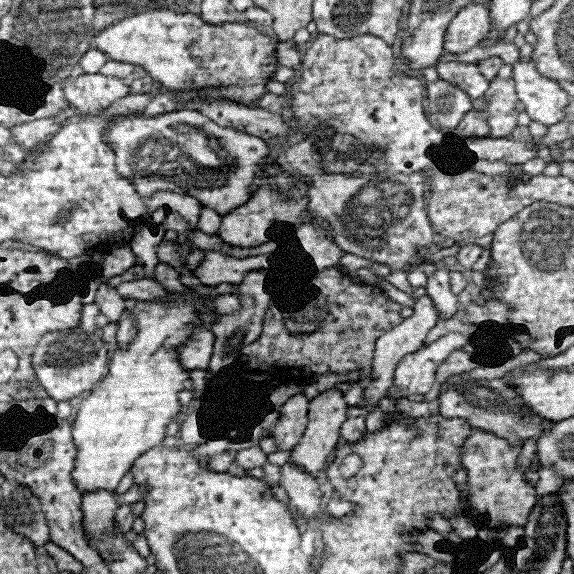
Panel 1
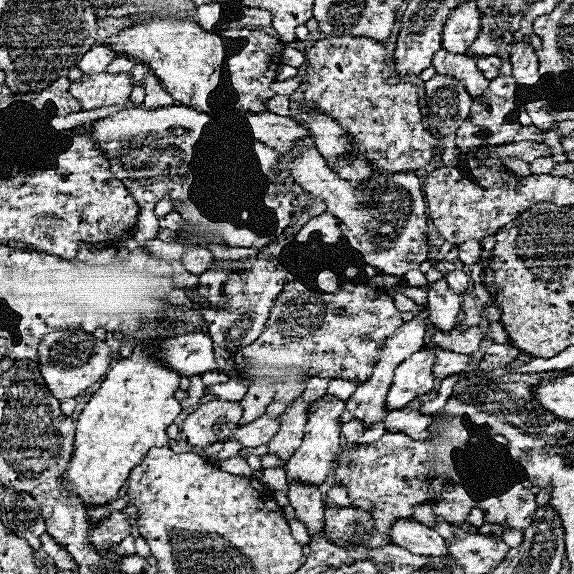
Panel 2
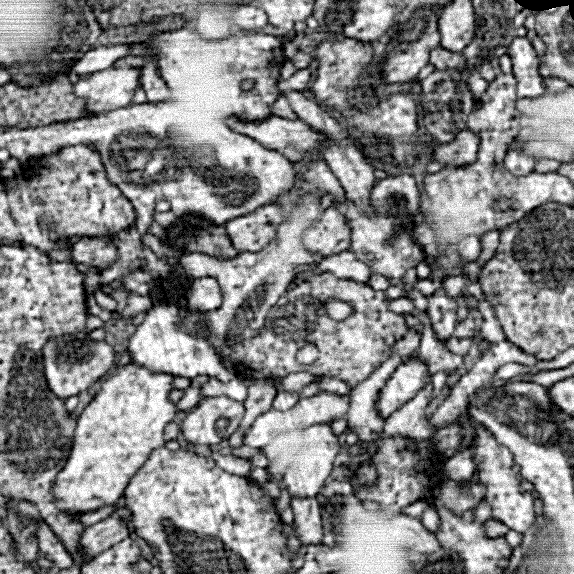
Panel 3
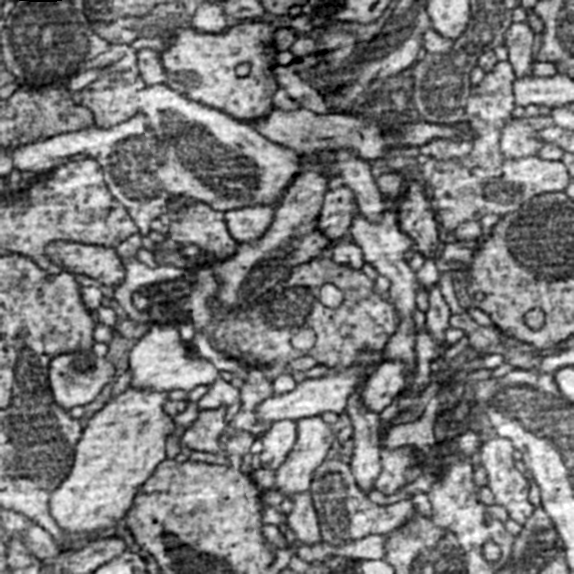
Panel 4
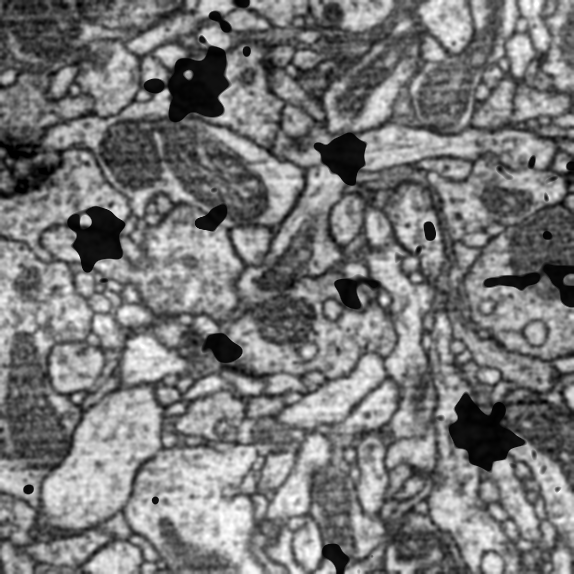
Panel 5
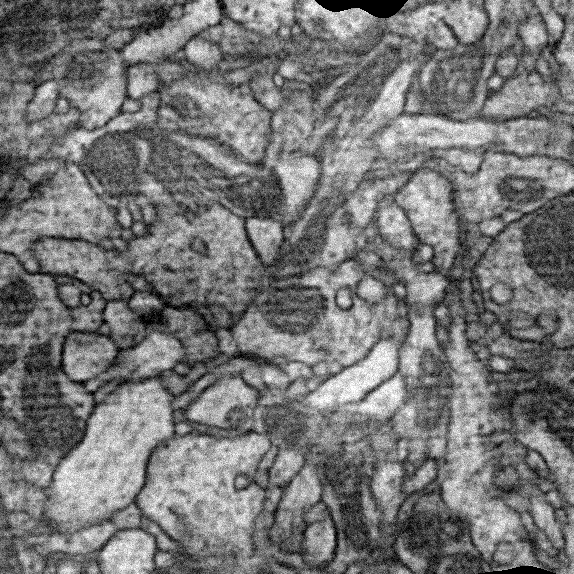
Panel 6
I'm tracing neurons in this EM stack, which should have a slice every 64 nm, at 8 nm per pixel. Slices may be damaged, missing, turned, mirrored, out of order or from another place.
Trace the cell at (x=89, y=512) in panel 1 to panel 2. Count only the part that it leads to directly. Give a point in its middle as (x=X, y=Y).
(x=134, y=564)

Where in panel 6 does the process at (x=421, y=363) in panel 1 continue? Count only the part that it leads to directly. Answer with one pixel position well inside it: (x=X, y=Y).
(x=353, y=423)

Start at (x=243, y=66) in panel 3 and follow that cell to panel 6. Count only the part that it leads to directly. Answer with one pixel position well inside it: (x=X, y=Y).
(x=205, y=109)

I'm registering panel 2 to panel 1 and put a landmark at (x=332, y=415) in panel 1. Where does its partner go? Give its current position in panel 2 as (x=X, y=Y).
(x=332, y=415)

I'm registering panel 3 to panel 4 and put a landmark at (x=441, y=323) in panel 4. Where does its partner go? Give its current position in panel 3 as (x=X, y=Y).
(x=444, y=336)

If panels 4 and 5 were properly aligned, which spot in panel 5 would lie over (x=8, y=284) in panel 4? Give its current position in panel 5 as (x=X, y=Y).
(x=5, y=271)

